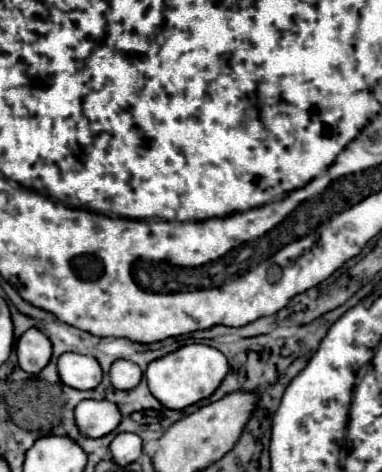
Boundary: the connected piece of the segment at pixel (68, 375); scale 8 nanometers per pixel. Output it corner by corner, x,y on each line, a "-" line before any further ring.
66,352
58,360
60,380
76,390
92,390
102,380
102,368
92,356

